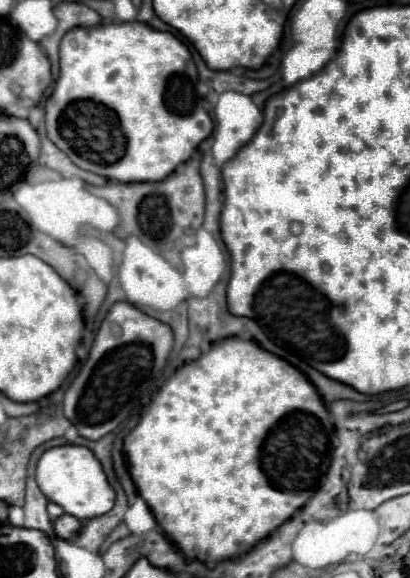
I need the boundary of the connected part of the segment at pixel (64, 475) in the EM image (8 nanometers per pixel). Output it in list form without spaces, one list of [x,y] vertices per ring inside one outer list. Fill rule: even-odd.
[[[61,445],[45,451],[37,463],[35,479],[41,493],[49,501],[61,505],[65,513],[77,519],[93,519],[105,515],[115,505],[115,491],[107,481],[101,461],[93,455],[91,449],[83,445]]]

